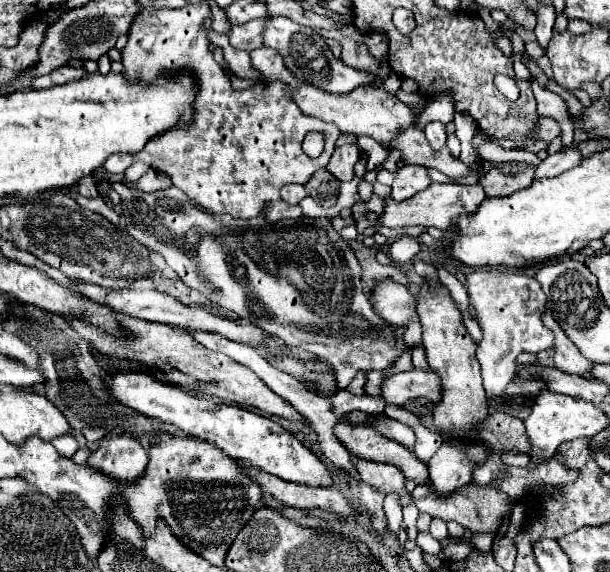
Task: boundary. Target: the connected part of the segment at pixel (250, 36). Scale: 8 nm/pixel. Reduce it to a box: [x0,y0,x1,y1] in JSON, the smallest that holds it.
[228,21,266,51]

